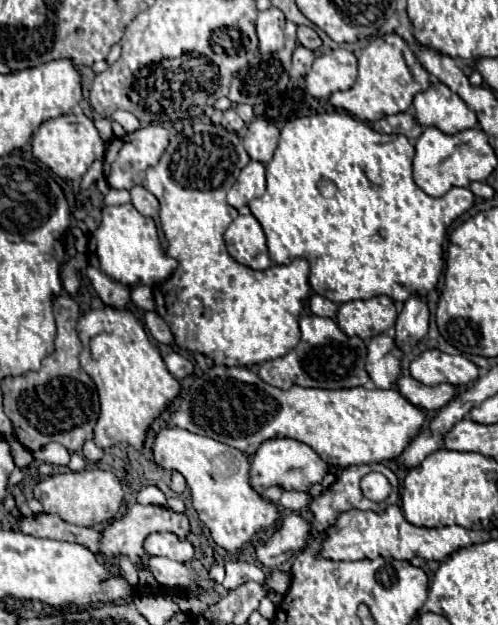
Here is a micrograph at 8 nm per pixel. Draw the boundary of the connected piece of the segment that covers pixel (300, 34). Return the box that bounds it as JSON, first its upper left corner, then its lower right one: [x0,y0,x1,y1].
[297,27,323,51]

